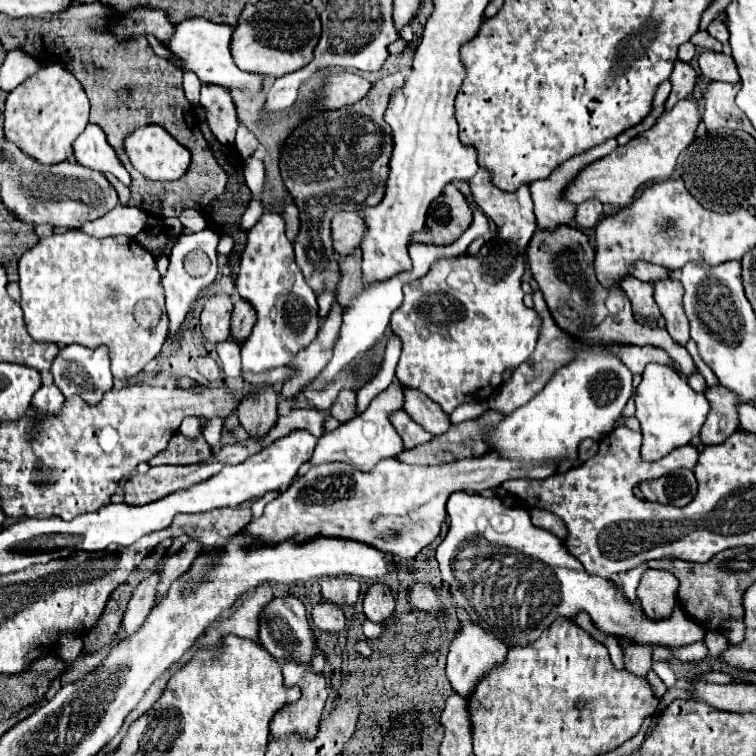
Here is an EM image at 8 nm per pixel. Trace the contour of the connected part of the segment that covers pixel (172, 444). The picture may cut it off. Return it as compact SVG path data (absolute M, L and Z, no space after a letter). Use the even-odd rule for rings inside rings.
M175 433L171 437L167 449L159 455L155 455L149 465L191 465L199 463L203 459L211 457L211 447L203 437L197 439L187 439L181 433Z

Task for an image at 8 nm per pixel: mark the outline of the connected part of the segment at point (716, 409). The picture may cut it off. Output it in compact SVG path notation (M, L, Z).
M715 385L703 391L707 401L711 403L709 417L701 429L701 441L705 445L719 445L739 427L739 413L737 405L741 403L735 393L731 393L723 385Z

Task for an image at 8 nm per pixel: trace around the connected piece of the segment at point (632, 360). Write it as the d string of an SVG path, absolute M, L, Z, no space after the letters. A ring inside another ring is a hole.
M609 345L609 349L619 359L623 359L623 363L629 367L629 371L633 375L641 375L647 363L661 363L661 365L669 365L675 371L679 371L679 365L663 349L659 349L659 347L649 347L649 345L647 347L637 347L637 345L631 345L631 347Z

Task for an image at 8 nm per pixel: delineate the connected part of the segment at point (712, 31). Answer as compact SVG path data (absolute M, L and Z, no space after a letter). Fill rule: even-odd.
M717 17L717 19L713 19L711 21L711 25L707 27L707 31L709 31L709 35L713 35L717 41L721 41L723 45L727 43L727 27L725 27L725 23L723 23L723 19L721 17Z

